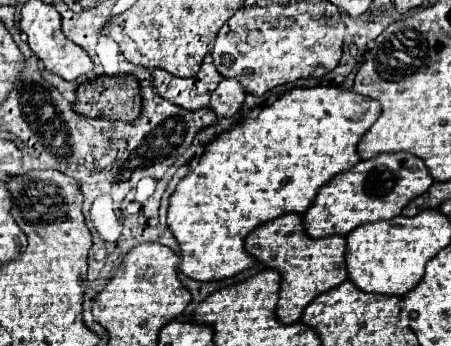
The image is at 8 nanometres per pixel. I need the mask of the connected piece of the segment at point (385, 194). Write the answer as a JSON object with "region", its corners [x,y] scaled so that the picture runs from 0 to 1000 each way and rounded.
{"region":[[[905,439],[843,445],[820,462],[798,462],[785,486],[745,503],[705,549],[701,578],[670,624],[670,647],[678,653],[678,676],[687,688],[718,688],[736,676],[767,682],[812,642],[865,636],[882,624],[891,601],[914,572],[940,561],[958,526],[962,520],[940,468]]]}

